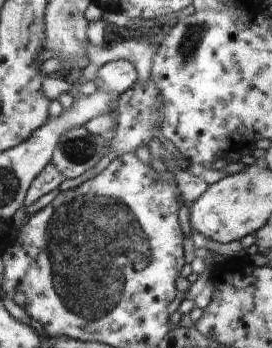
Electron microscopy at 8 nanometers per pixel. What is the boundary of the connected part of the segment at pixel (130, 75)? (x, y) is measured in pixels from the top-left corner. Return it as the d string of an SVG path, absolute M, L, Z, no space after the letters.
M115 60L107 62L95 72L93 82L99 91L121 95L135 81L138 81L135 65L131 61Z

